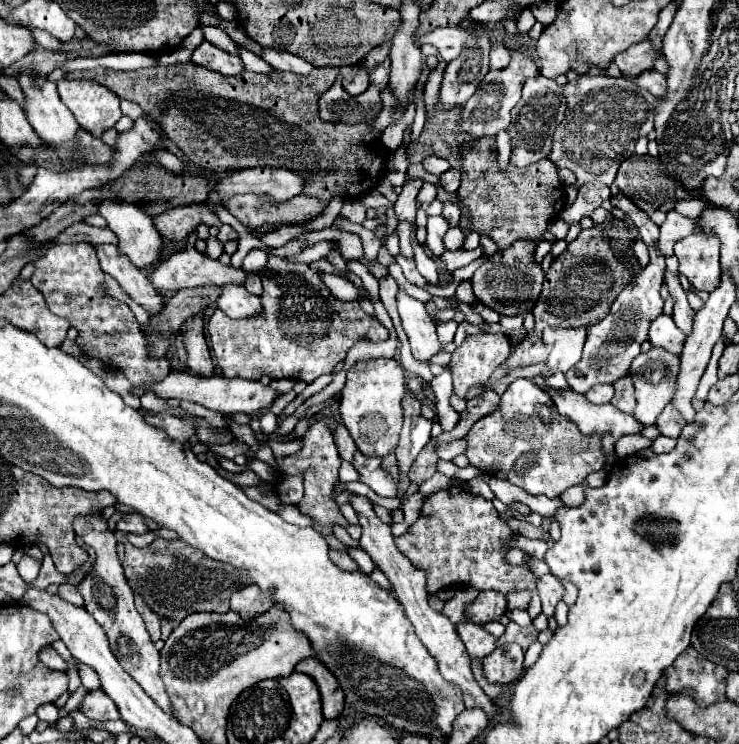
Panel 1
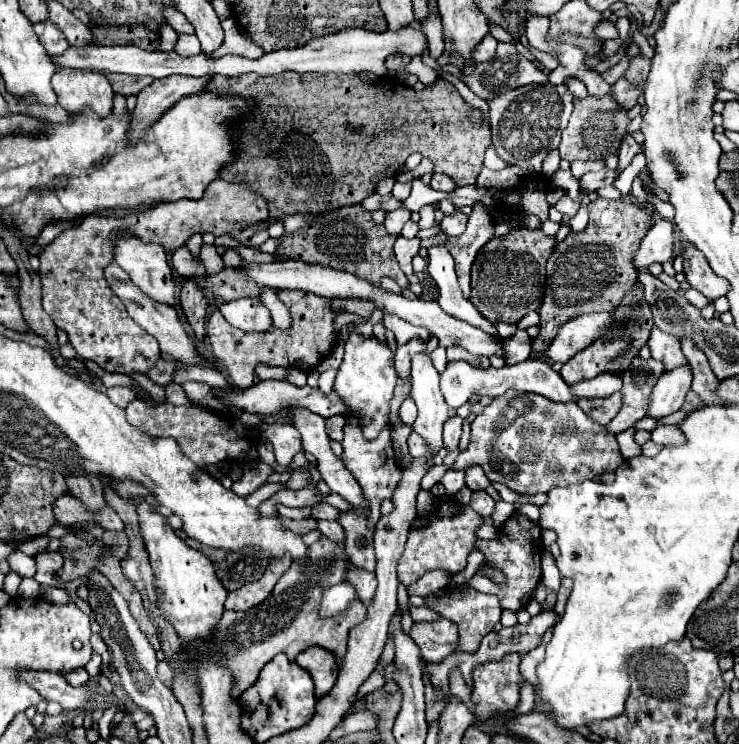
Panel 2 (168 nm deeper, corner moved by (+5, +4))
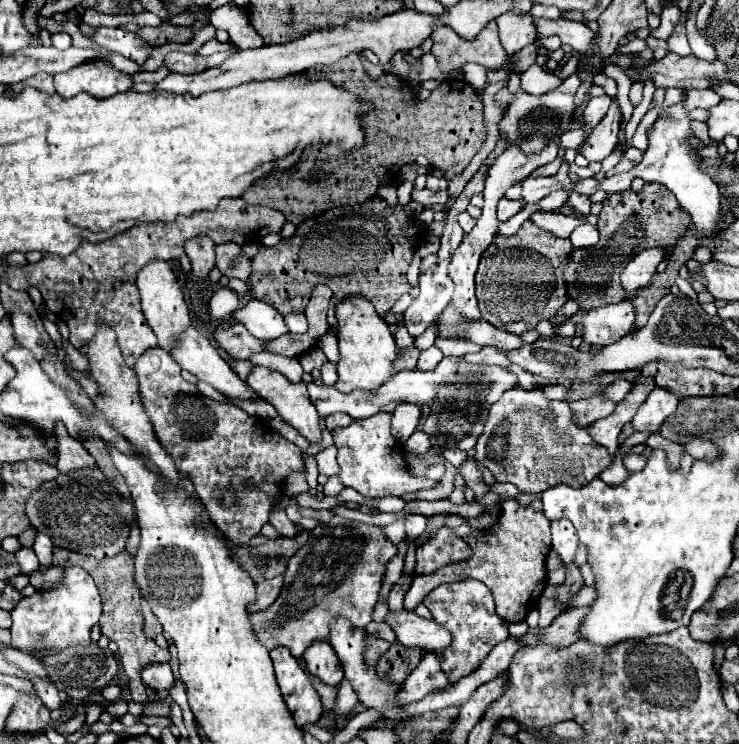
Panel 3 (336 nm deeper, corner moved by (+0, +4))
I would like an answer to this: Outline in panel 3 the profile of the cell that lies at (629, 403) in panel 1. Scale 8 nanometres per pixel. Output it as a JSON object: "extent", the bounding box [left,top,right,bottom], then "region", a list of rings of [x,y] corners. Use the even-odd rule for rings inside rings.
{"extent":[571,395,615,427],"region":[[[601,395],[571,403],[571,411],[575,411],[575,421],[579,421],[579,425],[583,425],[583,427],[591,425],[593,421],[597,421],[601,417],[607,417],[613,409],[615,409],[615,403]]]}

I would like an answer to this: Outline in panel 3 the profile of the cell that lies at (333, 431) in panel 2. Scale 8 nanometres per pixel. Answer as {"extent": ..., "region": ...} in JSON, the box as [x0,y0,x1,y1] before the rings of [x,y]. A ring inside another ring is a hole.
{"extent":[325,413,353,431],"region":[[[333,413],[333,415],[329,415],[329,417],[325,419],[329,431],[335,429],[335,427],[347,427],[347,425],[351,425],[351,421],[353,421],[353,419],[351,419],[349,415],[345,415],[345,413]]]}

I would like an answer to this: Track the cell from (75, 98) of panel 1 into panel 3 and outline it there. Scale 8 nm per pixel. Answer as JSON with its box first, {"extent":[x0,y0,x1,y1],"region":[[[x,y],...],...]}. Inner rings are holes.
{"extent":[55,61,133,99],"region":[[[87,61],[71,71],[55,75],[55,89],[61,97],[73,97],[81,91],[105,99],[121,91],[129,91],[133,79],[127,73],[119,73],[109,61]]]}

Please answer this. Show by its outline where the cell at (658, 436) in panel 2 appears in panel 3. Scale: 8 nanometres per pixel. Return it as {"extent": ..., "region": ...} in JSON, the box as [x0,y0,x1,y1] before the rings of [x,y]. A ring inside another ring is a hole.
{"extent":[685,439,721,461],"region":[[[693,439],[691,443],[685,445],[685,451],[693,457],[693,459],[703,459],[703,461],[715,461],[717,457],[721,457],[721,453],[717,451],[717,447],[713,445],[713,441],[707,439]]]}

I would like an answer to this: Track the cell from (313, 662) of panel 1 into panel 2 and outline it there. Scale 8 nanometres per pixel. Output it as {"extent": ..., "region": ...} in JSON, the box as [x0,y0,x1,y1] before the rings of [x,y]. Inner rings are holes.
{"extent":[296,647,338,699],"region":[[[310,647],[296,657],[296,663],[312,675],[318,699],[324,697],[326,693],[330,693],[330,689],[334,687],[336,677],[338,677],[336,657],[330,655],[330,651],[320,649],[320,647]]]}

